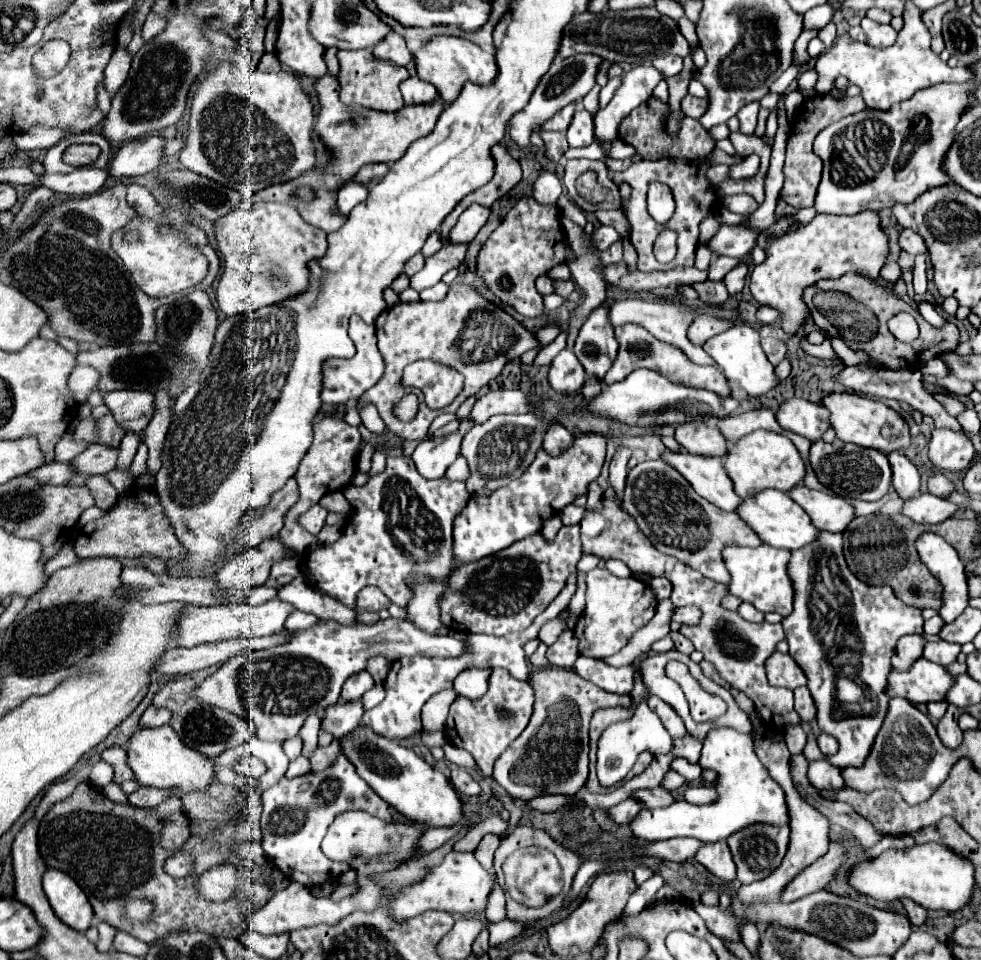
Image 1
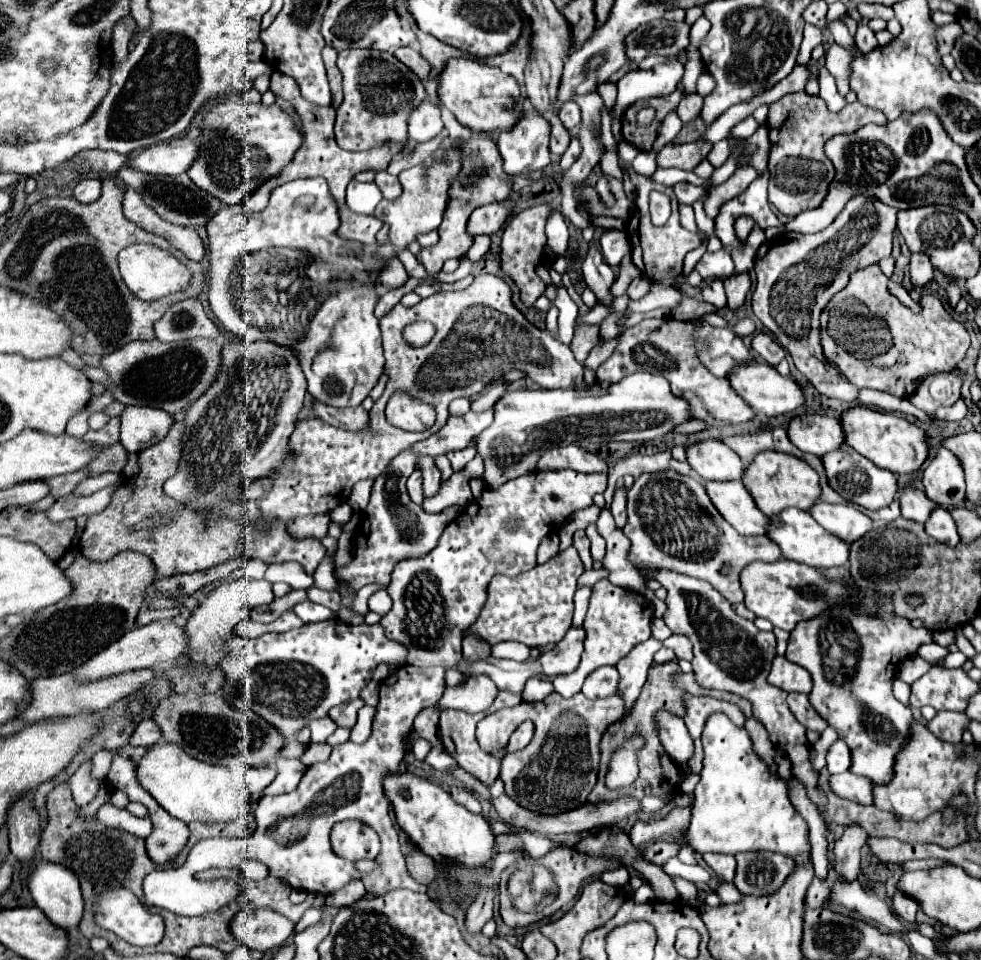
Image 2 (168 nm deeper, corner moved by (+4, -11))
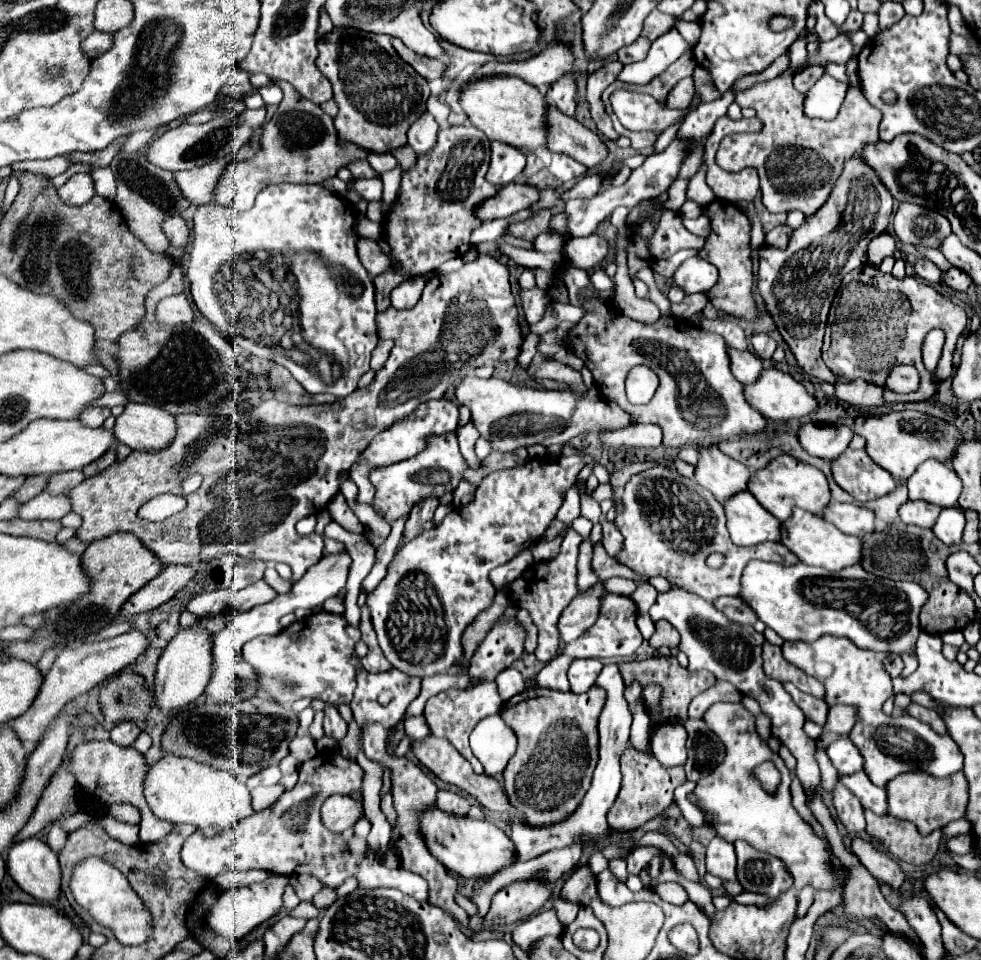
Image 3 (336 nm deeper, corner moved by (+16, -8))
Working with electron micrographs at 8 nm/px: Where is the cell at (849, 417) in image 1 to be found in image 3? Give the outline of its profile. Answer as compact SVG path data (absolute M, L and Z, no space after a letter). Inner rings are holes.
M892 410L880 416L858 416L854 420L854 434L866 440L868 456L894 478L910 478L928 458L950 464L948 456L952 456L952 448L956 448L956 442L962 438L954 424L916 410Z

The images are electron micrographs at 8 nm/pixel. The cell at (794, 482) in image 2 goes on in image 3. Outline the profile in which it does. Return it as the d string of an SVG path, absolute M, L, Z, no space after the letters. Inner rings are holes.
M788 454L776 456L762 470L754 472L748 482L748 490L758 500L758 504L764 506L778 520L786 520L794 506L804 508L812 514L822 514L824 506L830 502L830 490L828 490L826 476L818 468L808 466Z

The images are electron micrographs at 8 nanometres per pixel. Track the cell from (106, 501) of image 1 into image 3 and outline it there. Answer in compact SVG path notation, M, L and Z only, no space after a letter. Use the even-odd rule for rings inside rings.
M76 470L76 472L60 472L56 476L50 476L50 482L48 482L48 488L52 494L68 494L74 486L82 484L84 482L84 474L82 470Z

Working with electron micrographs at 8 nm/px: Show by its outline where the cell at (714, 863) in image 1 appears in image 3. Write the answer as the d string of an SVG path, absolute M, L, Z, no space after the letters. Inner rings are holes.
M714 836L706 848L706 870L722 880L736 880L734 846Z

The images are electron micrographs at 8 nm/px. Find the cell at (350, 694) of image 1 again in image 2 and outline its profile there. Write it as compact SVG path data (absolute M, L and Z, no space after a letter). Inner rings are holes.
M354 699L352 703L344 703L340 707L334 707L332 711L328 711L328 717L338 725L338 727L344 727L344 729L352 729L356 725L356 713L358 709L362 707L362 699Z

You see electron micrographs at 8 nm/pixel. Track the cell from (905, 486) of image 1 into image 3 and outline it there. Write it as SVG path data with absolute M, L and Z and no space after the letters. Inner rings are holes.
M908 500L900 506L898 514L904 524L914 524L920 528L932 528L936 522L936 516L942 508L936 508L934 504L928 504L924 500Z

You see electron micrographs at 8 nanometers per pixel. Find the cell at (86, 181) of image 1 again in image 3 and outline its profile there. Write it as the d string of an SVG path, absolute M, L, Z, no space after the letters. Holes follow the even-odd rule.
M74 174L60 190L58 190L62 202L70 204L70 206L82 206L86 204L96 192L94 192L94 184L90 174Z

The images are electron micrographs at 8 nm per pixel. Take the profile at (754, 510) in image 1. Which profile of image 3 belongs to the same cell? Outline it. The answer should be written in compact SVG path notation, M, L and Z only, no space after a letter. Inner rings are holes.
M800 508L792 510L792 516L782 522L780 526L782 544L804 564L808 566L820 566L828 570L840 570L846 566L854 566L860 562L862 556L862 540L856 536L842 534L834 524L828 524L822 520L822 516L804 512Z

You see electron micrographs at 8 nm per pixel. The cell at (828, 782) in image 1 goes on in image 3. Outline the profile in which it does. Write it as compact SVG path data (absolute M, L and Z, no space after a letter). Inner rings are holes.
M856 772L850 776L838 776L840 784L846 786L864 808L872 810L874 814L886 814L886 792L884 788L874 786L864 772Z

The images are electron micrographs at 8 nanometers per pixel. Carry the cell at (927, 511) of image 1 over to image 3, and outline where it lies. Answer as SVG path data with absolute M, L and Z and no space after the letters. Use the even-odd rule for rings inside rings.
M944 508L936 520L936 524L932 526L934 536L952 546L952 544L960 544L962 538L962 530L964 530L964 514L958 508Z

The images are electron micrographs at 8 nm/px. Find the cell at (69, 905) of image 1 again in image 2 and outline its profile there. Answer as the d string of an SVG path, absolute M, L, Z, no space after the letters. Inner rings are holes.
M36 861L36 865L28 873L28 889L32 893L34 903L48 915L52 923L66 929L68 933L76 931L82 921L82 895L80 895L80 883L76 879L76 873L70 867L60 867L60 863L48 863L48 861Z

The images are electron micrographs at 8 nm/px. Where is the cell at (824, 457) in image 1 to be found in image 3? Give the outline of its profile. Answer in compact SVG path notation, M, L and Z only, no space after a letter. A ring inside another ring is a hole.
M848 448L848 452L842 452L830 464L836 484L862 504L882 498L896 488L894 478L874 464L864 450Z

